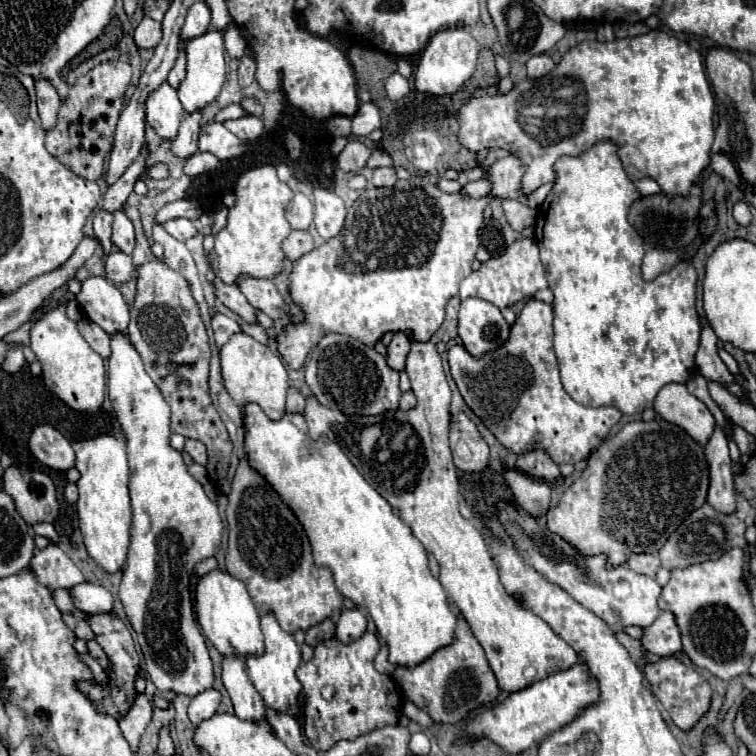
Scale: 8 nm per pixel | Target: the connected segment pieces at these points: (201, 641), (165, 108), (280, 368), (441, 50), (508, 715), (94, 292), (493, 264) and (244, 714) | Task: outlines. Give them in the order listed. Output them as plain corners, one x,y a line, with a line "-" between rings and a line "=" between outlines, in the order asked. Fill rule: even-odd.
125,336
111,338
111,358
107,360
109,372
109,398
117,412
117,420
125,432
127,456
131,468
129,492
133,504
133,524
131,524
131,544
127,566
123,568
123,580
119,586
119,598
125,606
125,614
137,634
137,642
145,656
147,674
159,690
173,690
185,696
197,696
199,692
213,686
213,662
205,644
205,636
193,614
193,602
189,598
189,578
193,576
195,564
215,556
221,548
223,522
217,504
205,494
203,486
187,472
183,456
179,450
171,448
169,436
169,404
165,402
157,384
149,378
143,368
141,356
129,344
=
163,82
145,104
147,124
161,136
163,140
173,140
179,130
179,122
183,118
183,106
177,98
177,90
=
237,332
229,338
229,342
221,348
221,370
225,378
225,388
237,402
237,406
243,410
243,404
247,400
259,404
271,420
279,420
285,412
285,392
289,388
289,376
287,376
287,364
275,352
271,346
259,344
255,338
247,336
245,332
=
447,28
437,32
421,52
421,58
415,70
415,88
419,92
427,92
435,96
459,92
475,72
477,54
479,54
479,44
465,28
=
579,662
567,672
557,672
547,680
539,680
525,690
509,694
509,698
493,710
485,710
473,722
469,722
471,736
487,736
509,754
519,754
535,746
543,736
559,730
579,716
587,706
599,700
599,684
591,676
587,664
=
87,278
81,286
81,292
77,294
77,302
81,304
83,312
87,314
87,318
91,322
95,322
97,326
101,326
109,336
113,334
125,334
129,336
129,308
119,292
119,288
115,284
109,284
105,278
=
521,238
521,240
513,242
511,246
507,246
503,250
503,254
483,262
479,270
473,270
461,282
459,298
467,300
469,296
479,296
483,300
491,300
499,308
505,308
505,306
511,306
519,300
531,298
537,290
543,290
543,288
547,288
547,276
545,276
543,264
539,260
537,242
531,238
=
223,656
223,684
233,700
235,714
241,720
249,722
265,722
265,704
255,686
251,684
245,662
235,656

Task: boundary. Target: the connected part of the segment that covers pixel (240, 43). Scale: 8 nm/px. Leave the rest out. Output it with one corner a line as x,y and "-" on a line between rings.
231,24
231,26
227,28
227,32
225,32
225,50
227,50
227,54
229,54
231,58
241,58
243,52
245,52
245,48
247,48
247,42
245,42
243,36
239,34
239,30

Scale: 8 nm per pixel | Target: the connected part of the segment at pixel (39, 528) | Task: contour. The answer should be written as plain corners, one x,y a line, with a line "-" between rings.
39,522
39,524
33,526
33,530
35,530
35,534
39,534
39,536
47,536
47,538
51,538
53,542
59,540
59,536
57,536
53,524
49,524
49,522

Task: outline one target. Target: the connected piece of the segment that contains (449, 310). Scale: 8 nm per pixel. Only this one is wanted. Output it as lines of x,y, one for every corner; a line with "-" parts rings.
451,298
445,306
445,320
441,324
441,328
431,336
431,342
449,342
457,336
457,312
459,312
459,298

